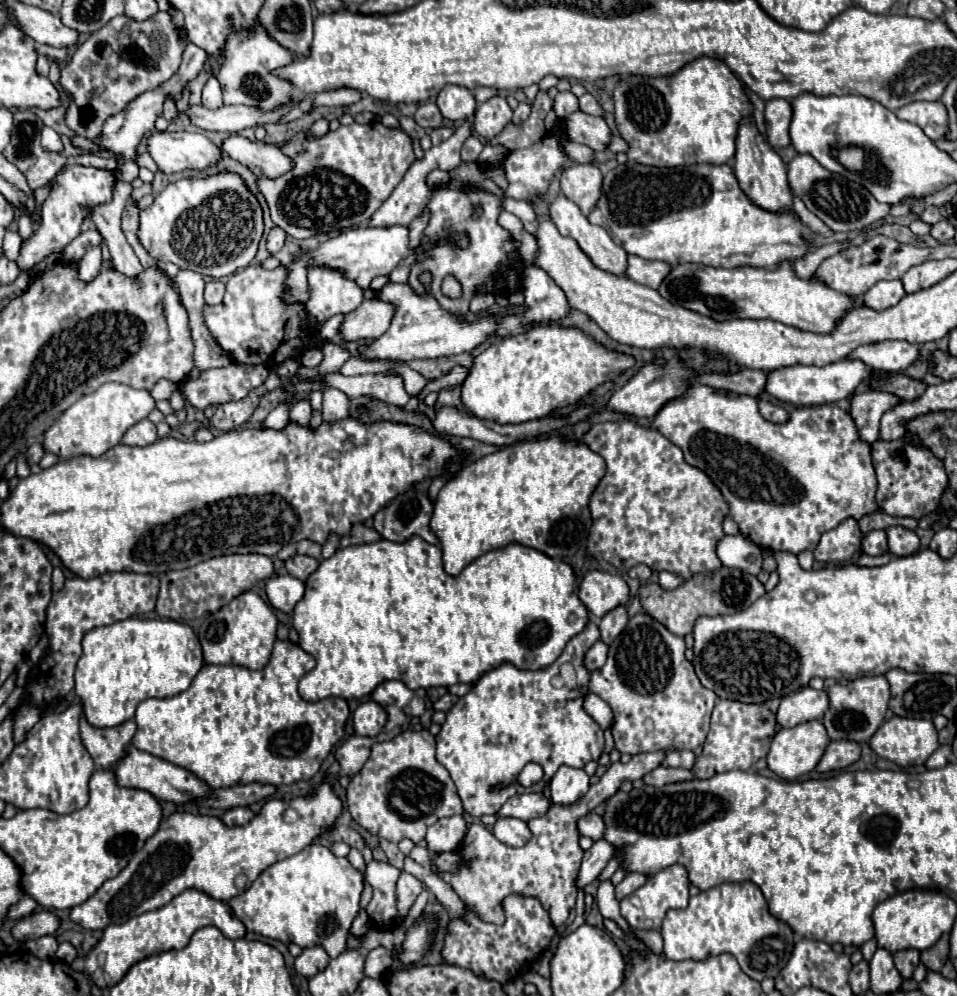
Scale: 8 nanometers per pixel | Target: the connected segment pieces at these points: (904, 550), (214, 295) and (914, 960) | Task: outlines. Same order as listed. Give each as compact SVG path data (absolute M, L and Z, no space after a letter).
M894 526L894 528L888 528L886 534L888 534L890 552L894 556L912 556L920 550L920 538L916 536L916 532L908 528Z
M208 282L206 284L206 290L204 290L204 300L208 306L216 306L220 304L224 296L224 284L222 282Z
M902 950L902 952L896 952L894 954L894 964L896 964L900 976L904 980L908 980L908 978L912 978L916 966L920 964L920 952L918 950Z

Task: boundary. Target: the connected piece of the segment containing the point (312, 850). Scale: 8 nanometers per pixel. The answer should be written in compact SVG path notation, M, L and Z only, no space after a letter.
M310 844L298 854L268 866L252 886L228 904L238 920L256 934L294 942L300 948L322 946L330 958L346 950L350 928L360 912L364 876L346 858L336 858L326 846Z

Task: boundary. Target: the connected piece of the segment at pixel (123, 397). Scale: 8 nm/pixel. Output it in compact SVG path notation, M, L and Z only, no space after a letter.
M108 382L102 384L96 392L82 396L76 404L72 404L66 412L62 412L52 426L44 432L42 444L46 452L56 454L62 460L74 458L74 456L102 456L108 452L108 448L116 446L124 432L146 418L154 410L154 398L148 390L134 390L124 384Z

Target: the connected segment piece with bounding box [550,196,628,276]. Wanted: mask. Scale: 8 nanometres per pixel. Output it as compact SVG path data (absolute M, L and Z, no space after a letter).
M560 196L560 198L552 204L550 212L552 212L552 222L556 224L558 232L560 232L562 236L568 236L568 238L576 240L576 244L580 246L580 250L592 260L592 264L596 264L596 268L600 268L600 270L604 270L604 272L612 272L614 276L626 276L628 256L626 256L624 248L618 246L618 244L610 238L610 234L608 234L604 228L590 224L588 218L582 216L580 208L578 208L574 202L570 202L568 198Z

